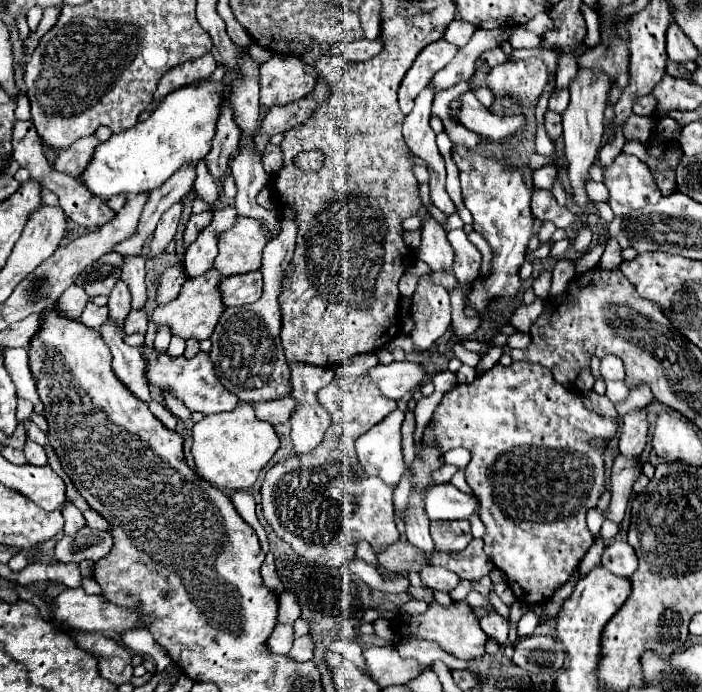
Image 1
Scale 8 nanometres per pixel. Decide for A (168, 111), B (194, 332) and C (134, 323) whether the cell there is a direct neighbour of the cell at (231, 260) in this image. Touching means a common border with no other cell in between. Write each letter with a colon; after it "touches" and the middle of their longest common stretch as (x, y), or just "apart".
A: apart
B: touches (217, 271)
C: apart

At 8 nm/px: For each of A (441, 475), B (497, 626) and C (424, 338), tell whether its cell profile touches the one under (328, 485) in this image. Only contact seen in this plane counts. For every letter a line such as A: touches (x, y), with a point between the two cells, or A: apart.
A: apart
B: apart
C: apart

